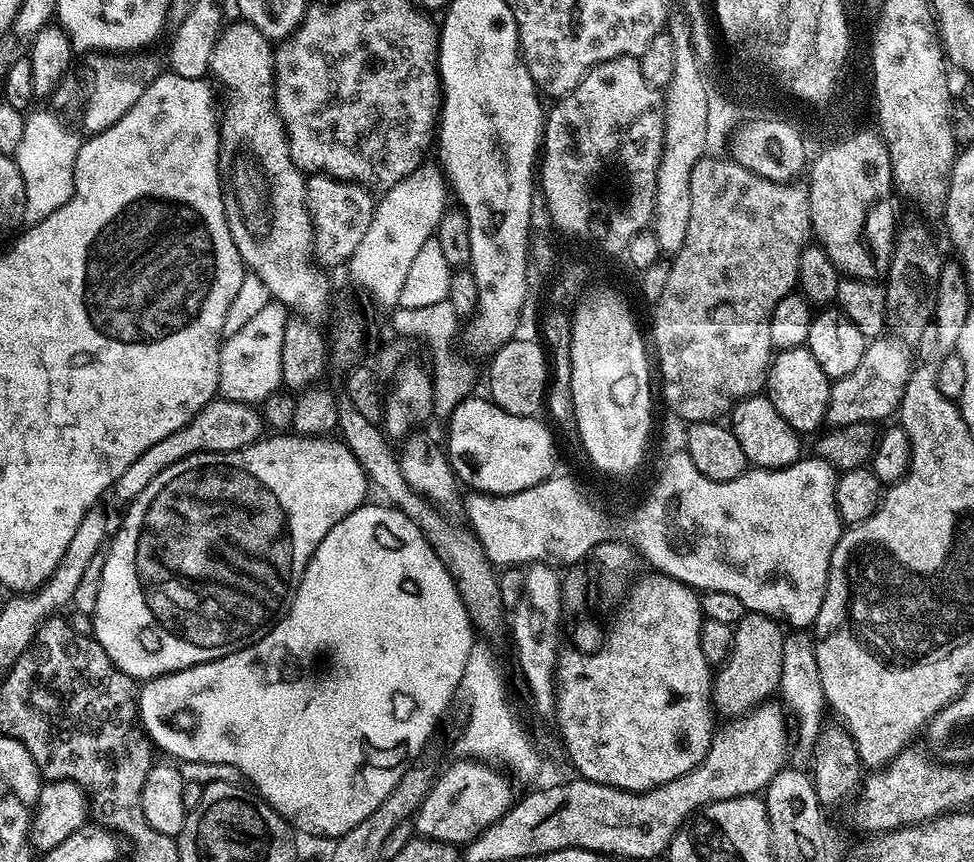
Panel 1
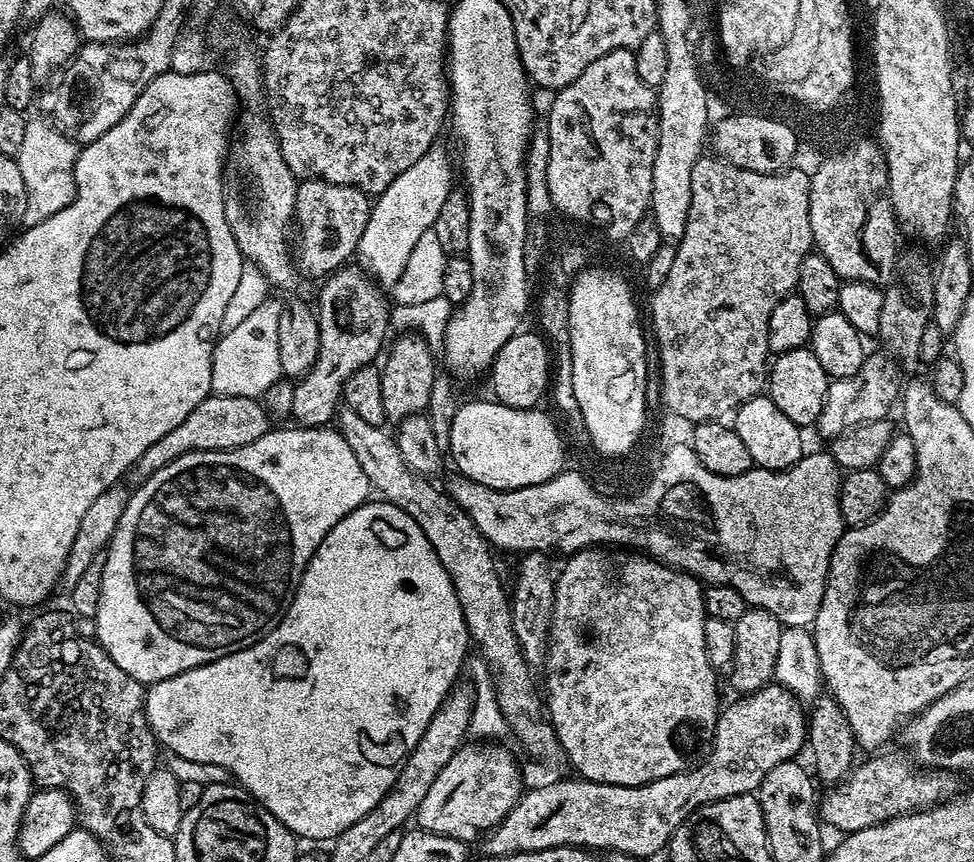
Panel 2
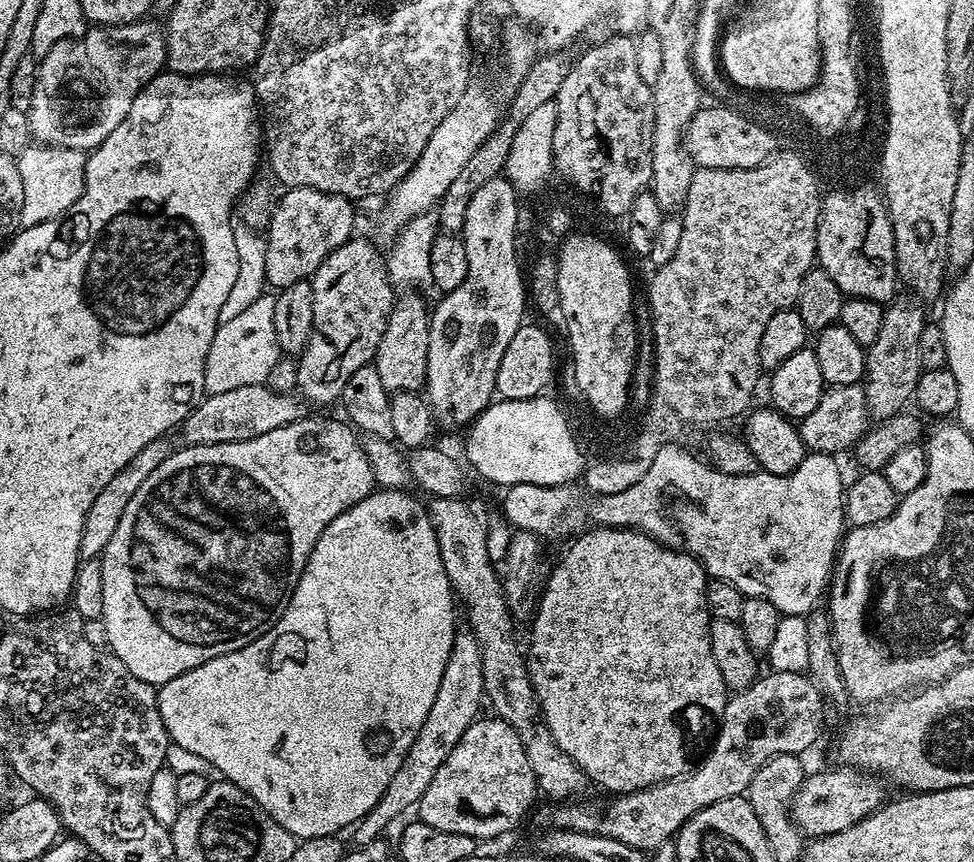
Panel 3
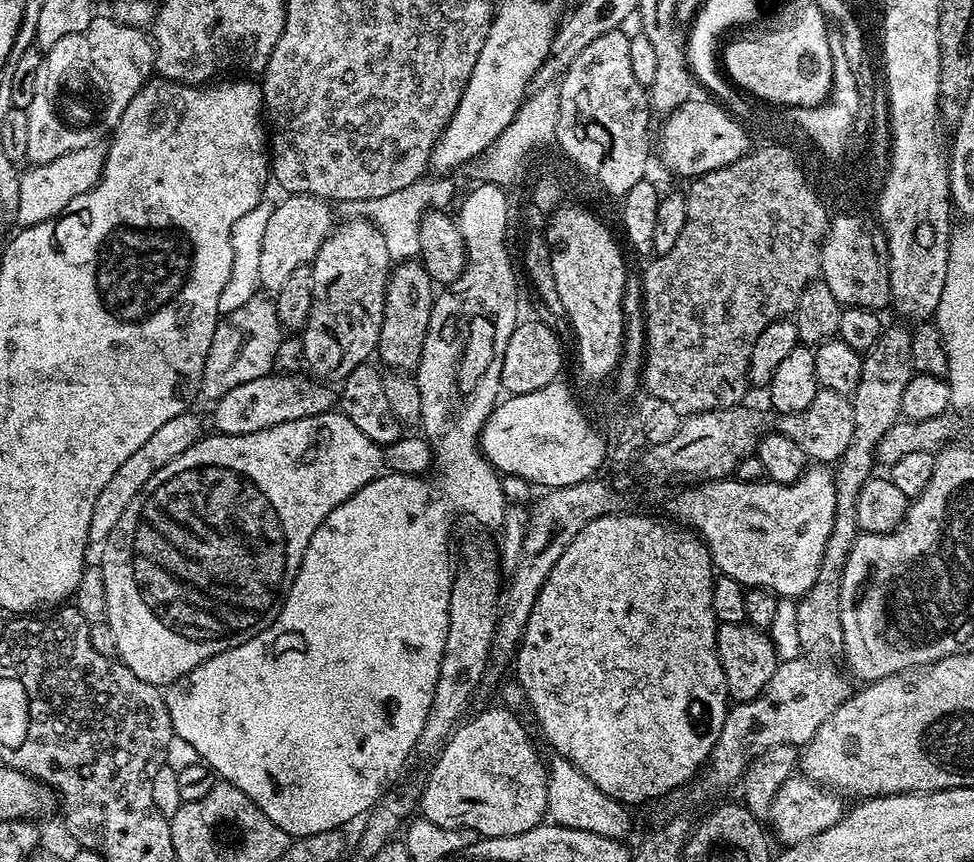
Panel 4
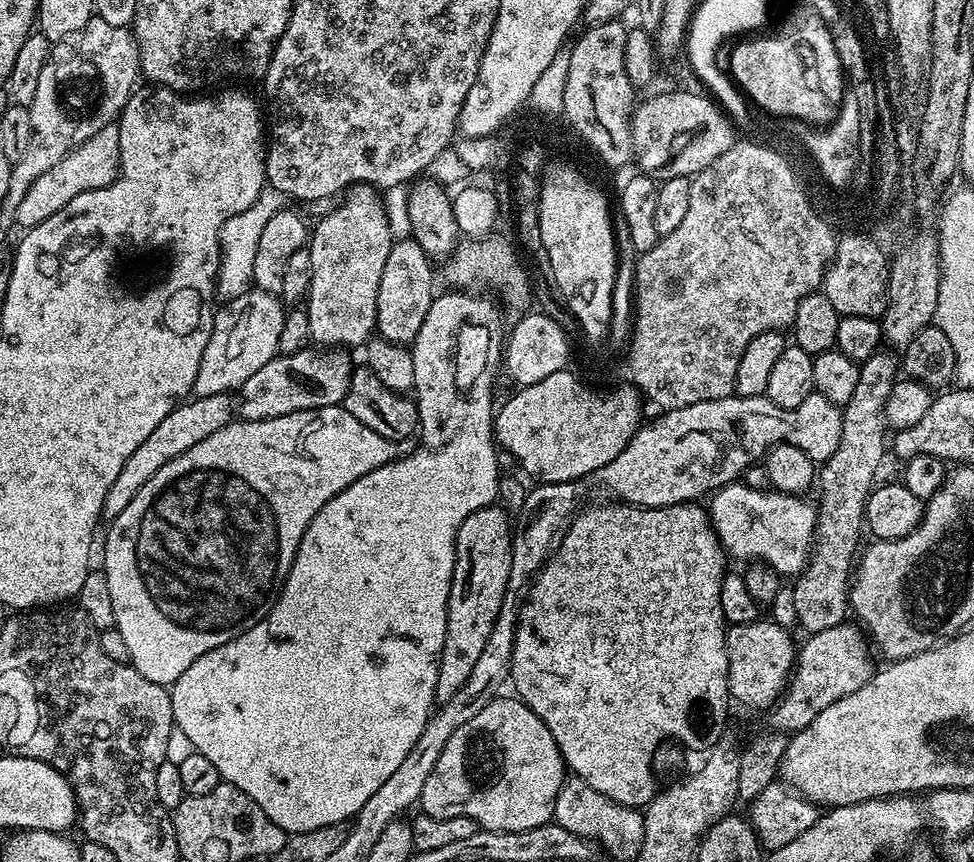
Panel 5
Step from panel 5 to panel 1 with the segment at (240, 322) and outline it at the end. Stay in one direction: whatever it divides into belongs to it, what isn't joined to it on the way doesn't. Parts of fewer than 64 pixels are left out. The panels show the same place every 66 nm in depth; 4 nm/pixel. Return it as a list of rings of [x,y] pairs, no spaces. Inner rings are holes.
[[[270,302],[252,321],[246,322],[238,334],[221,343],[218,392],[223,399],[256,406],[281,387],[282,340],[289,319],[289,309],[283,304]]]

